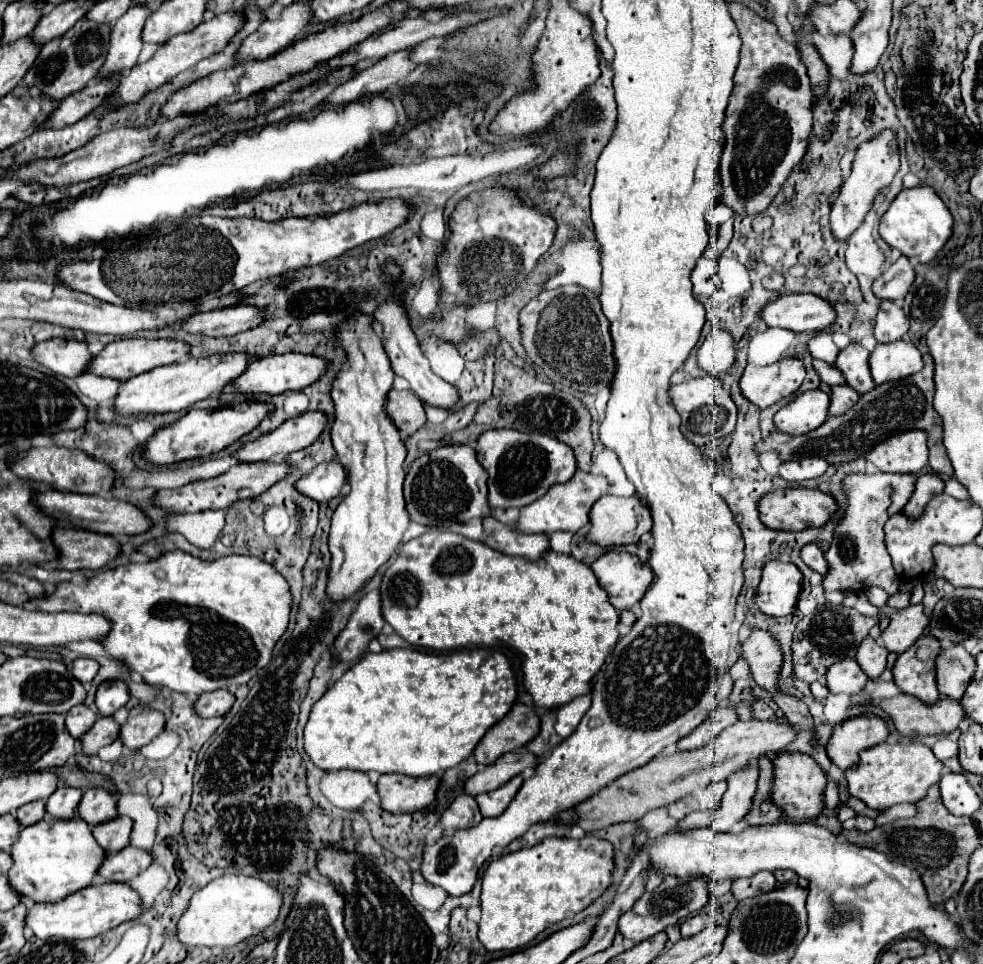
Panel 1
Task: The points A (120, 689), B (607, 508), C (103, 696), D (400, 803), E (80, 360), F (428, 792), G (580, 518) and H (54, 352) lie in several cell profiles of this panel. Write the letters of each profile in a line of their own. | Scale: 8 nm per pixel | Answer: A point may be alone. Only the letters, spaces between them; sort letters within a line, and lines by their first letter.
A C
B
D F
E H
G

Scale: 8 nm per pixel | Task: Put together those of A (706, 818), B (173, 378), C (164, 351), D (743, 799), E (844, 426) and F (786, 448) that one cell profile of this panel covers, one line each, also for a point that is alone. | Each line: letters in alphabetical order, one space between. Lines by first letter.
A D
B
C
E F

